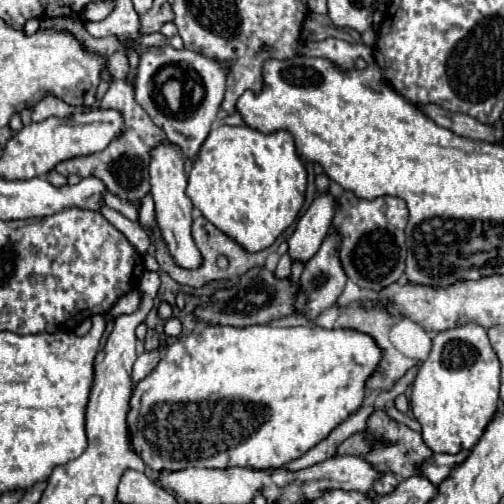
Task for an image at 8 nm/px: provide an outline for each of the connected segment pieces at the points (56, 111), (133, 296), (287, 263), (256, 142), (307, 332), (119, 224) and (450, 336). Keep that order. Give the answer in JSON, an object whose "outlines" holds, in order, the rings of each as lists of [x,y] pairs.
{"outlines":[[[[46,96],[46,98],[42,98],[42,100],[34,106],[34,110],[32,110],[32,120],[34,120],[34,122],[42,122],[42,120],[46,120],[46,118],[50,118],[50,116],[62,118],[62,116],[68,116],[68,114],[80,112],[80,110],[88,110],[88,108],[80,108],[80,106],[74,108],[74,106],[62,102],[62,100],[58,100],[58,98],[54,98],[54,96]]],[[[132,290],[132,292],[128,292],[128,294],[124,294],[122,298],[119,298],[106,316],[109,320],[114,320],[116,316],[136,312],[138,306],[140,306],[140,294],[138,294],[138,290]]],[[[284,254],[284,256],[280,258],[280,262],[278,262],[276,270],[274,270],[274,276],[276,276],[276,278],[280,278],[280,280],[284,280],[284,278],[290,274],[290,266],[292,266],[292,260],[290,260],[290,256],[288,256],[288,254]]],[[[218,126],[206,138],[198,158],[188,176],[188,196],[202,216],[216,224],[220,232],[232,236],[246,252],[260,252],[274,244],[274,240],[298,218],[306,196],[306,170],[296,152],[290,132],[262,134],[248,126]]],[[[206,324],[202,332],[194,332],[186,338],[176,340],[168,346],[166,354],[158,362],[158,366],[136,384],[130,400],[128,412],[128,432],[134,452],[150,466],[154,472],[158,470],[180,470],[186,466],[200,466],[200,468],[228,468],[228,466],[244,466],[244,468],[278,468],[286,466],[288,462],[306,454],[312,446],[324,440],[342,420],[352,414],[364,398],[364,382],[376,370],[380,362],[380,348],[376,342],[356,330],[324,330],[318,326],[292,326],[292,328],[272,328],[272,326],[246,326],[246,328],[232,328],[232,326],[214,326]]],[[[100,204],[98,212],[100,212],[104,218],[108,218],[108,220],[112,222],[112,226],[116,226],[116,228],[118,228],[126,238],[128,238],[128,242],[134,246],[134,250],[136,250],[136,254],[138,254],[138,256],[142,256],[142,258],[146,258],[146,256],[148,256],[150,236],[148,236],[148,232],[146,232],[140,224],[130,224],[132,220],[124,218],[124,216],[122,216],[122,214],[118,214],[116,210],[108,208],[106,204]]],[[[466,324],[438,332],[430,356],[416,374],[410,396],[410,406],[414,418],[422,424],[422,438],[426,446],[432,452],[444,454],[472,450],[498,410],[498,390],[500,362],[482,326]]]]}

